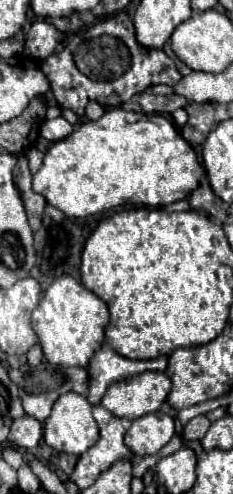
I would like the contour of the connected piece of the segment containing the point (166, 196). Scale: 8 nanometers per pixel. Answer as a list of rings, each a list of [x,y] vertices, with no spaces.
[[[110,108],[98,120],[82,124],[70,136],[52,144],[44,156],[42,168],[34,174],[32,190],[42,194],[50,206],[58,208],[68,218],[86,218],[124,204],[168,206],[184,196],[190,196],[200,186],[202,176],[204,168],[200,166],[198,156],[166,116]]]

